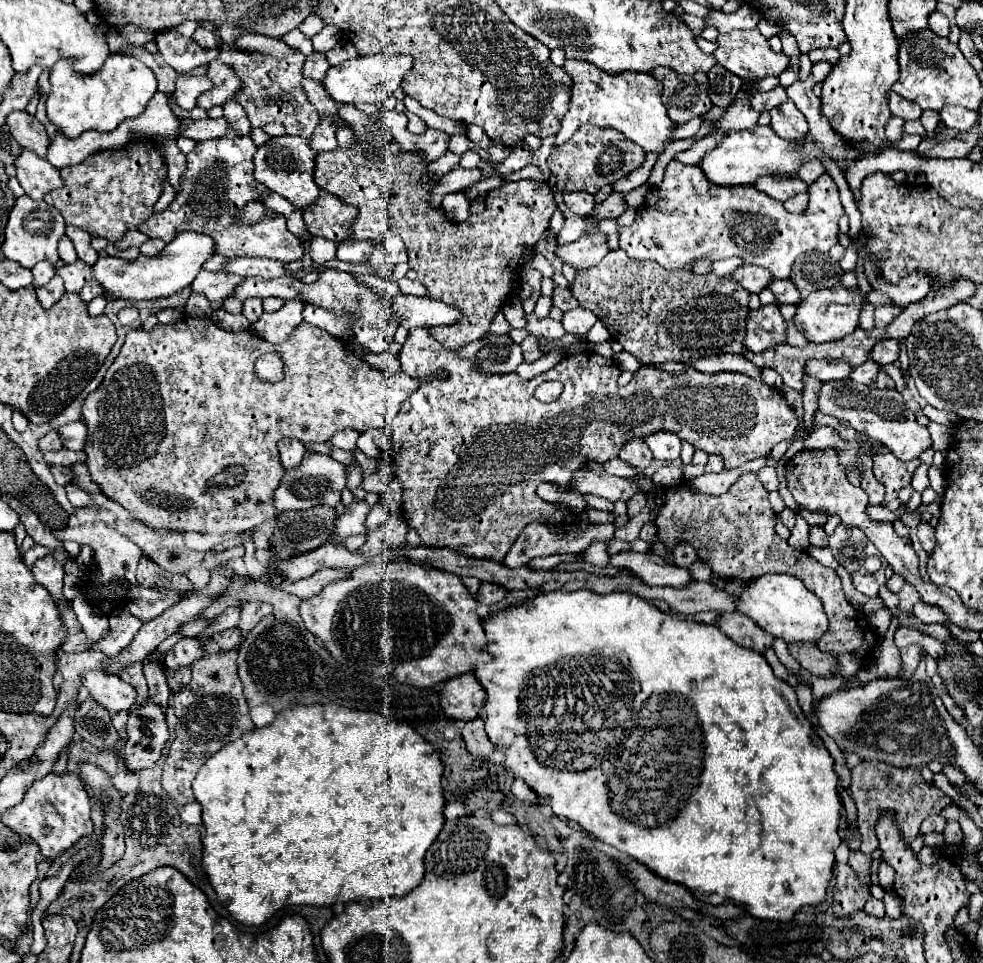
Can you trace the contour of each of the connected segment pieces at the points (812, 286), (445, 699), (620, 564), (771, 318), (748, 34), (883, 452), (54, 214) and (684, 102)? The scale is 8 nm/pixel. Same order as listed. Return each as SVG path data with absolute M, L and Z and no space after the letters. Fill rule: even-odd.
M808 252L794 262L790 280L800 290L800 296L808 298L808 294L814 290L836 286L842 274L840 264L832 260L828 252Z
M474 672L460 674L448 680L440 694L440 704L446 716L456 720L478 718L484 708L484 702L486 702L486 694Z
M618 552L618 554L610 556L610 564L616 568L632 570L648 586L684 588L684 586L688 586L688 582L692 582L692 574L688 568L680 568L676 564L666 564L656 554Z
M778 304L760 306L758 312L748 314L748 332L744 344L750 352L760 354L764 350L772 350L772 346L786 344L786 320L780 314Z
M756 28L718 36L716 44L718 44L718 50L714 52L714 58L718 60L718 64L724 66L726 70L730 70L732 74L740 76L742 80L758 80L764 76L778 76L788 66L788 56L772 52L768 46L768 40Z
M882 446L874 454L874 476L884 484L886 488L886 502L892 502L898 498L898 492L910 484L910 478L914 470L918 468L920 460L914 458L912 462L898 460L886 446Z
M24 194L16 200L10 212L2 252L8 260L14 260L24 268L32 268L40 260L48 260L50 264L56 264L58 262L58 240L64 234L64 226L66 222L54 206L46 204L44 200L32 200L30 196Z
M658 66L652 74L664 84L662 102L676 124L686 124L694 116L712 108L706 74L676 74L666 66Z

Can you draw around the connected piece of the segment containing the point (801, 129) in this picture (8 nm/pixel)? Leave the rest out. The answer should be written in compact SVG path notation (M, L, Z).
M786 100L784 104L776 106L776 110L770 112L772 116L772 130L782 138L802 138L808 130L804 114L796 108L792 100Z

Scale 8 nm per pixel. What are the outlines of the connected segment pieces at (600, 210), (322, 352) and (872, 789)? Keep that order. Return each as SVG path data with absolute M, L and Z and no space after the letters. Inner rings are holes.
M610 194L602 204L598 204L594 210L592 210L592 216L596 216L598 220L604 220L604 218L618 218L620 214L624 214L628 208L626 200L624 200L624 194Z
M184 316L182 320L178 320L174 324L158 324L152 330L130 330L126 334L126 342L124 342L120 354L116 356L114 364L108 368L102 384L98 386L98 390L90 392L88 398L84 400L82 414L84 414L84 424L88 426L88 442L86 442L84 452L88 454L88 470L92 474L92 480L96 484L100 484L102 492L108 498L112 498L114 502L124 506L140 522L146 522L148 526L170 528L170 530L180 530L180 532L200 532L200 534L220 534L220 536L228 534L228 532L242 534L246 530L258 528L266 520L278 518L276 506L272 502L272 492L276 490L276 486L280 486L280 482L284 478L284 472L280 472L280 452L276 448L282 438L296 438L306 448L310 448L310 442L328 442L338 430L354 428L358 432L366 432L370 428L386 428L392 422L392 418L398 414L400 404L416 388L418 388L418 380L410 378L404 372L386 374L380 368L370 366L358 354L348 350L342 344L342 340L332 338L328 332L324 332L308 322L302 322L284 344L274 346L274 344L262 340L260 336L252 334L250 330L228 332L228 330L222 330L218 324L214 324L210 318ZM268 348L272 348L274 352L280 352L284 366L286 366L284 368L286 376L278 384L266 384L254 374L256 358L266 354Z
M860 762L856 768L852 768L852 796L858 808L858 830L862 836L860 850L864 854L872 854L878 848L878 838L874 834L876 820L882 810L894 808L900 816L900 828L906 834L906 842L912 842L918 834L918 828L924 818L930 814L940 814L942 808L946 808L952 800L942 790L938 790L932 782L926 782L916 768L894 768L882 762Z

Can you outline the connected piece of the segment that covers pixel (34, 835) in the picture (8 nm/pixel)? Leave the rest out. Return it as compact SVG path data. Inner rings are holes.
M46 774L44 778L36 780L24 800L12 810L4 812L2 822L14 828L24 840L32 838L40 846L42 858L60 856L66 848L76 844L82 836L92 834L92 820L90 820L90 798L84 788L84 782L78 774Z

